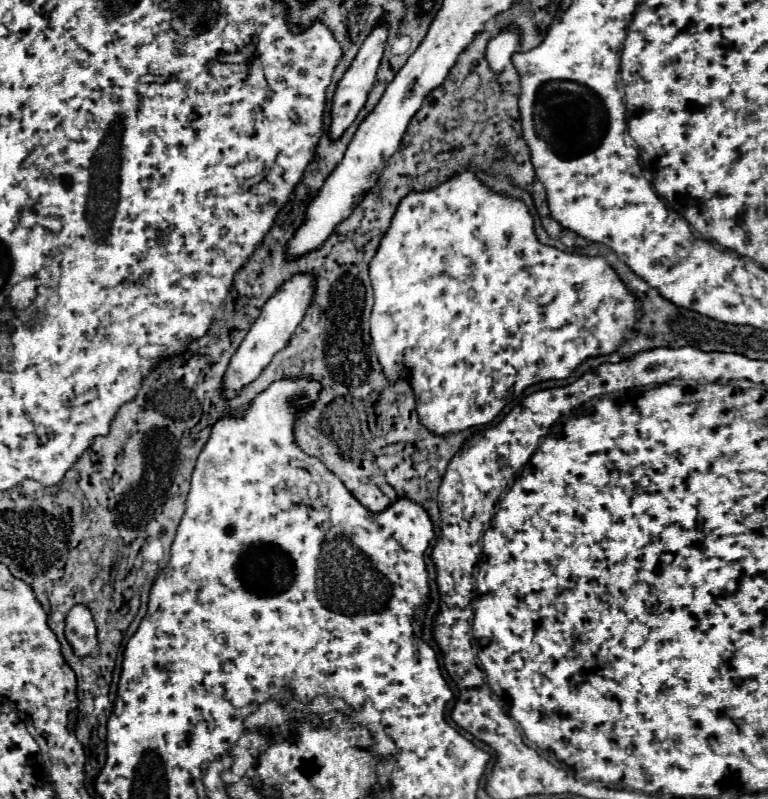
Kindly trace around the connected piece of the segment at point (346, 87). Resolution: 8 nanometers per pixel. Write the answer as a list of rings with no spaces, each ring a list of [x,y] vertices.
[[[378,22],[372,32],[368,34],[368,38],[364,40],[360,52],[356,54],[352,66],[346,70],[346,74],[342,76],[342,80],[338,82],[336,94],[334,94],[334,102],[332,102],[332,126],[330,126],[330,138],[338,138],[358,116],[358,112],[364,108],[366,96],[372,90],[372,84],[376,82],[376,70],[380,66],[382,54],[384,54],[384,46],[388,40],[388,26]]]

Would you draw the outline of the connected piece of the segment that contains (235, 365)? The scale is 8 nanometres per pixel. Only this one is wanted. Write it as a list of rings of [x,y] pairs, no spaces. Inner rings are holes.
[[[294,274],[290,280],[286,280],[278,288],[278,292],[274,296],[268,298],[260,316],[256,318],[250,332],[246,334],[240,348],[236,350],[236,354],[230,360],[230,366],[228,366],[226,376],[224,376],[224,396],[226,398],[232,398],[242,386],[256,380],[260,376],[260,372],[270,364],[272,356],[288,344],[292,332],[302,322],[302,318],[312,302],[312,296],[316,290],[314,282],[316,282],[316,276],[312,276],[312,274]]]

